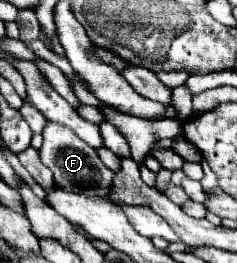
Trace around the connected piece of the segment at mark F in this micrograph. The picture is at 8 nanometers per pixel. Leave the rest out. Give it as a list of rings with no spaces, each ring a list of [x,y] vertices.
[[[47,122],[45,130],[43,130],[43,138],[45,140],[39,150],[41,162],[45,166],[49,166],[55,182],[61,182],[61,186],[69,186],[69,190],[81,190],[81,194],[107,198],[111,180],[113,180],[113,172],[107,166],[103,166],[97,152],[89,144],[81,142],[81,138],[77,138],[73,134],[73,130],[65,128],[61,124],[55,124],[55,122]]]

